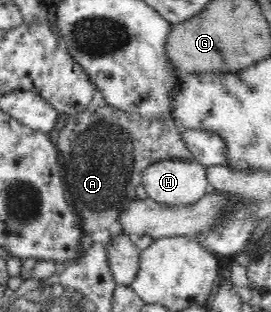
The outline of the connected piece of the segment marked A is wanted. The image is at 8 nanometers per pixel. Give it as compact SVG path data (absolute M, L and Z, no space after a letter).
M94 86L94 97L88 109L74 117L67 116L62 123L62 131L58 131L58 164L61 167L62 182L68 198L74 199L74 211L82 218L82 233L94 235L103 229L115 229L118 225L119 213L136 199L136 187L141 184L146 167L164 161L195 161L184 142L182 133L176 128L176 122L170 117L166 119L148 119L137 113L126 113L110 107L103 98L103 93Z

